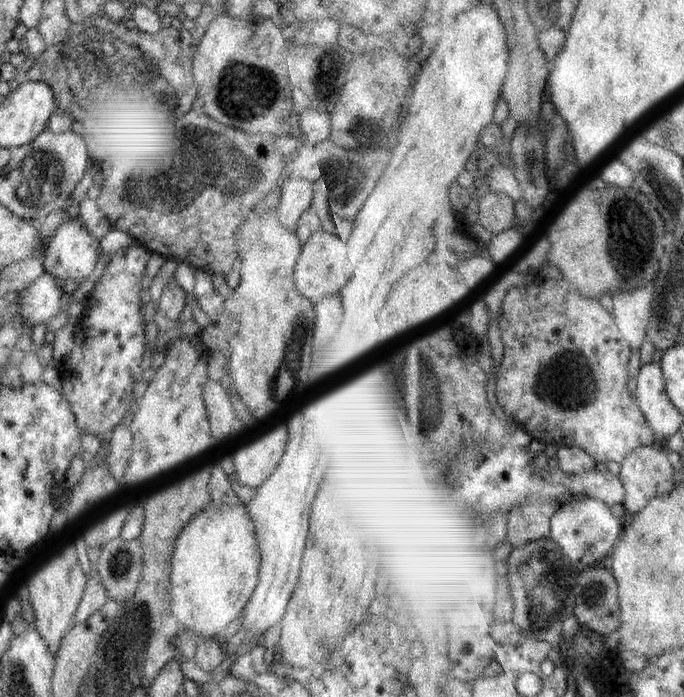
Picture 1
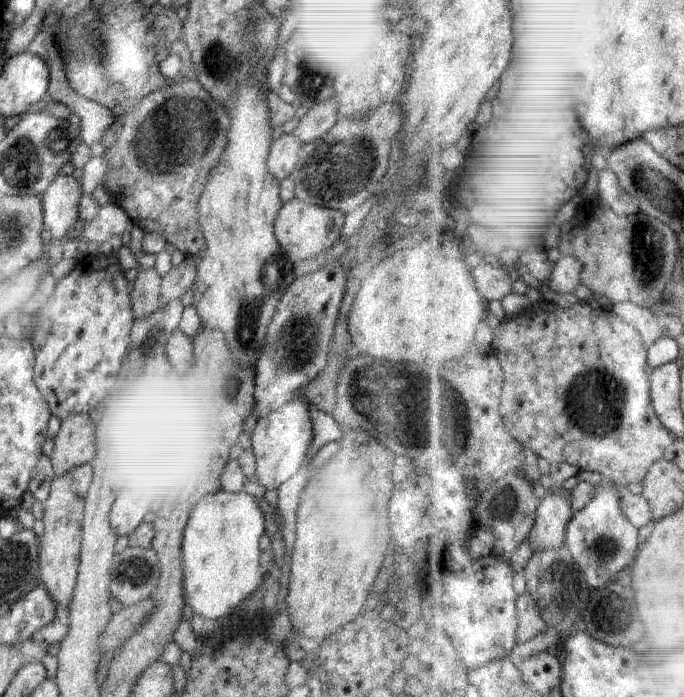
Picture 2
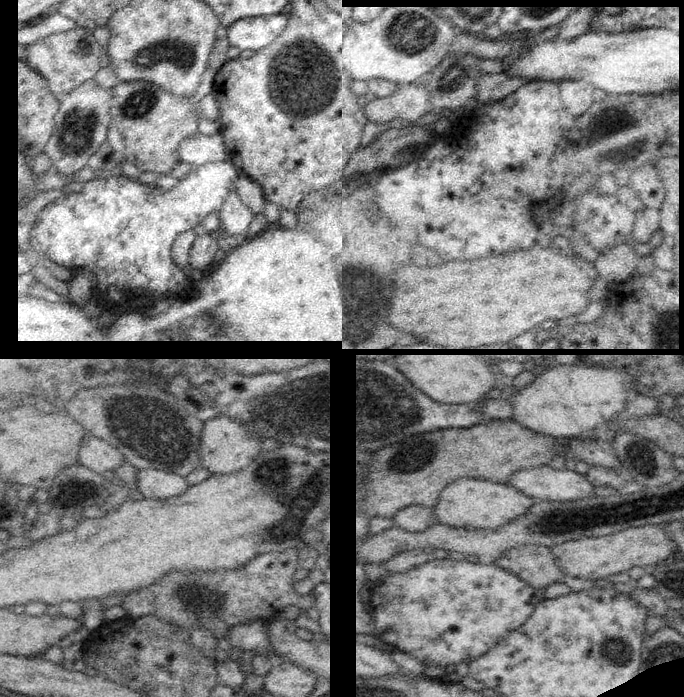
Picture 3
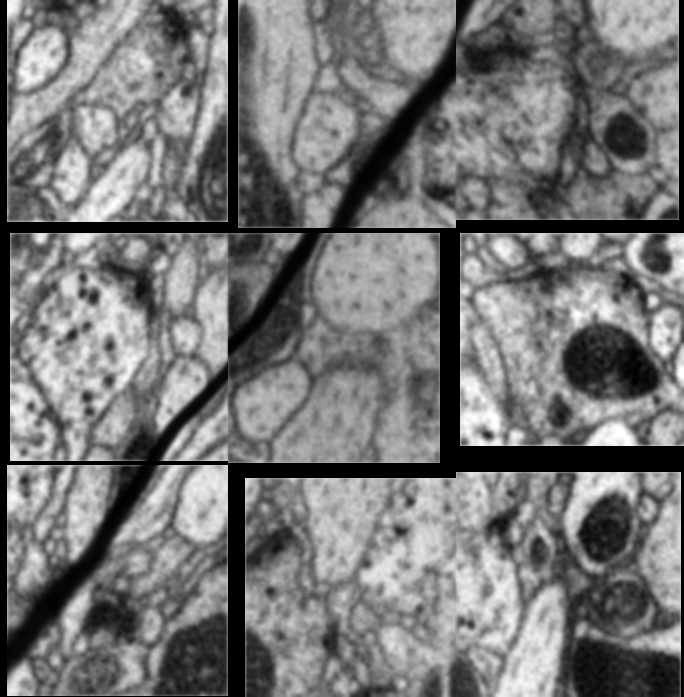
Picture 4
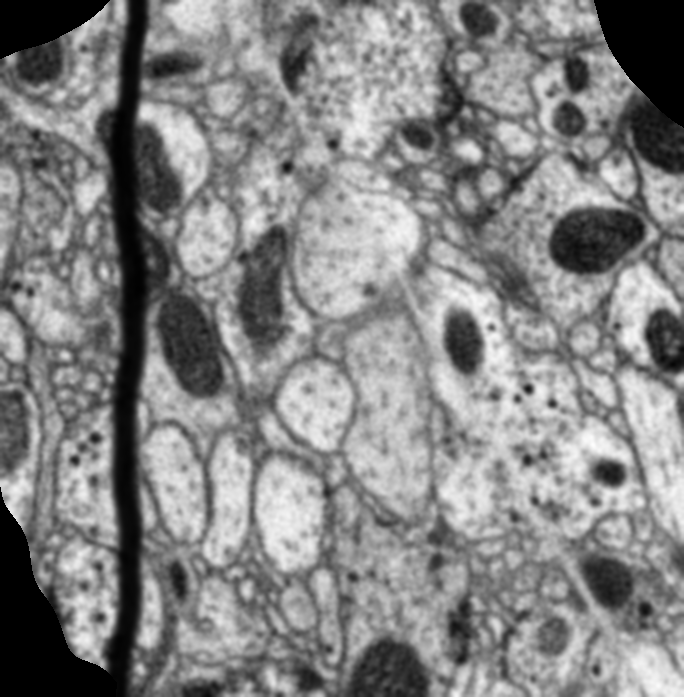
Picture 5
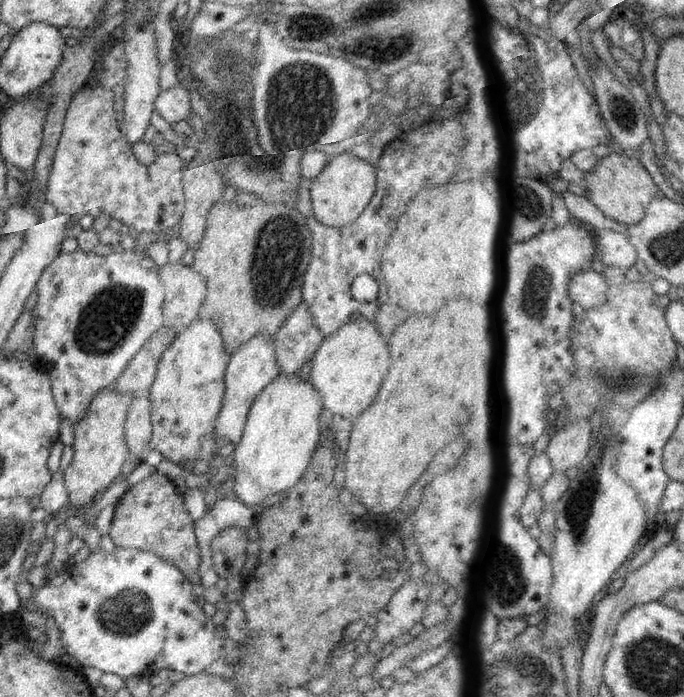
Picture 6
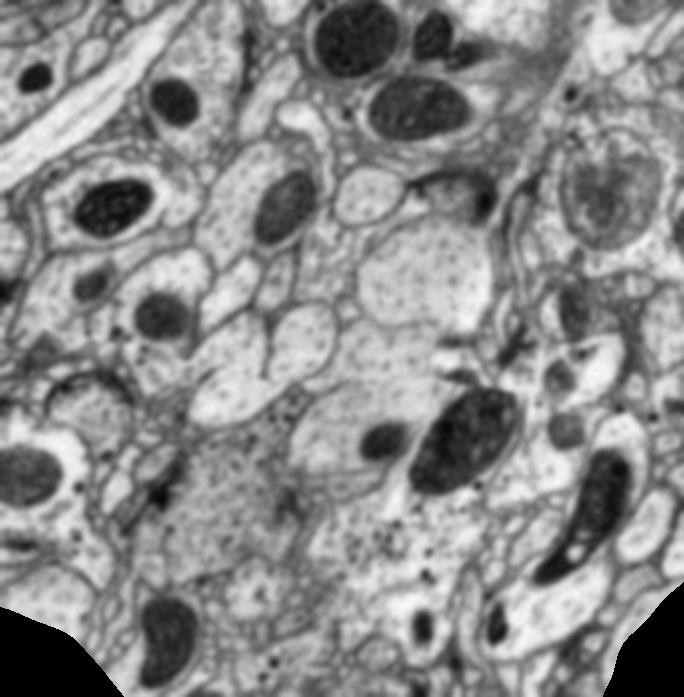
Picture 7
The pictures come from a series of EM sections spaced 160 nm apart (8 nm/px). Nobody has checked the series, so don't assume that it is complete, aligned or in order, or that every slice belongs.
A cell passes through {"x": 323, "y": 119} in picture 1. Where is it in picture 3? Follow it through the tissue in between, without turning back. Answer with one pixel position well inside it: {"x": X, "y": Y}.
{"x": 94, "y": 452}

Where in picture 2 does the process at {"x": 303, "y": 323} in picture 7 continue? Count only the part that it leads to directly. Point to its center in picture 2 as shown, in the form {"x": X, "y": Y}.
{"x": 280, "y": 442}

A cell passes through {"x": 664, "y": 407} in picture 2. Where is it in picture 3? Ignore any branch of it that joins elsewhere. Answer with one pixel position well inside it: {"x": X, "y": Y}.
{"x": 249, "y": 31}

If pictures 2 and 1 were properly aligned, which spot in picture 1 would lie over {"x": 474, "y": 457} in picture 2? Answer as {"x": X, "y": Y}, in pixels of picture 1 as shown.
{"x": 453, "y": 422}

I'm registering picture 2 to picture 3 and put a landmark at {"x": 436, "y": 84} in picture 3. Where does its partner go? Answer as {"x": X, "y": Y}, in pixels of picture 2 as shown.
{"x": 555, "y": 543}

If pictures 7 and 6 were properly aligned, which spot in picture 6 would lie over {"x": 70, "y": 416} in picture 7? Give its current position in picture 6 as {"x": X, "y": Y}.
{"x": 139, "y": 530}

